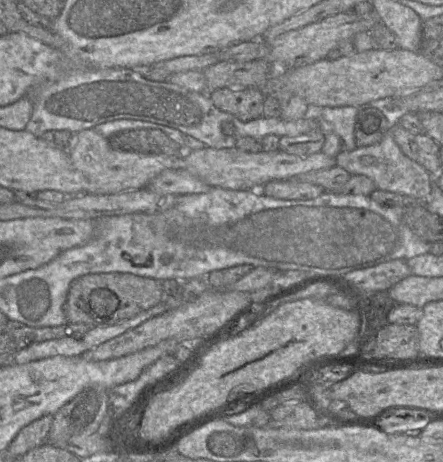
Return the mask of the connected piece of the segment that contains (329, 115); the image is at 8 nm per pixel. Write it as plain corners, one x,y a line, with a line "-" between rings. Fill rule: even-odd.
351,106
324,107
318,118
318,124
324,137
328,133
336,134
341,141
341,150
352,151
357,148
354,137
354,124
358,109

